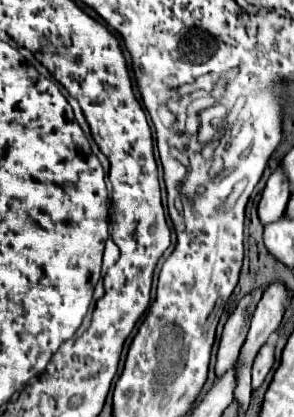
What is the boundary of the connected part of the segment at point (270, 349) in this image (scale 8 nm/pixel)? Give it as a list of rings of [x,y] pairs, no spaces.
[[[269,338],[261,346],[261,350],[255,358],[255,364],[253,364],[253,388],[259,388],[263,384],[263,380],[267,376],[267,372],[271,370],[273,362],[275,362],[275,338]]]

